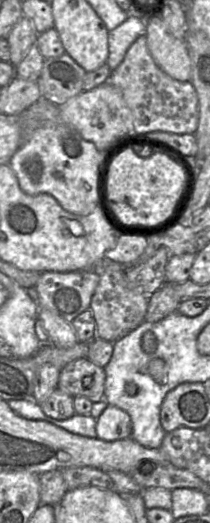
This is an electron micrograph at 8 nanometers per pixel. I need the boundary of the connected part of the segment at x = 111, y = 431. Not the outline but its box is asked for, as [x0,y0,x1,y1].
[96,405,131,441]

